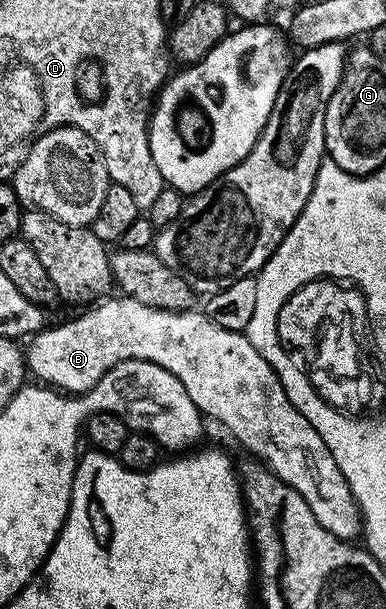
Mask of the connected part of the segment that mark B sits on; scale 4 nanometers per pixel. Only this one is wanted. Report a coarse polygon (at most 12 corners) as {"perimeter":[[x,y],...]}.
{"perimeter":[[108,296],[31,335],[26,370],[85,394],[146,360],[352,540],[326,440],[247,333]]}

